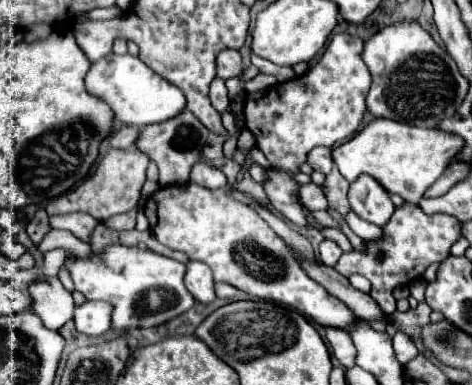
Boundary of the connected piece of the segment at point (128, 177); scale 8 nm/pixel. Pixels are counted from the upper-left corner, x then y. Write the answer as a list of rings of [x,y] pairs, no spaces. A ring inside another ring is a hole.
[[[108,149],[102,161],[96,165],[94,173],[89,174],[86,180],[81,181],[75,187],[48,201],[46,211],[48,215],[62,215],[62,213],[72,213],[72,211],[82,211],[92,215],[96,221],[106,221],[112,215],[126,213],[138,205],[142,185],[146,181],[146,165],[148,157],[140,153],[138,149],[134,151],[122,151],[122,149]]]

